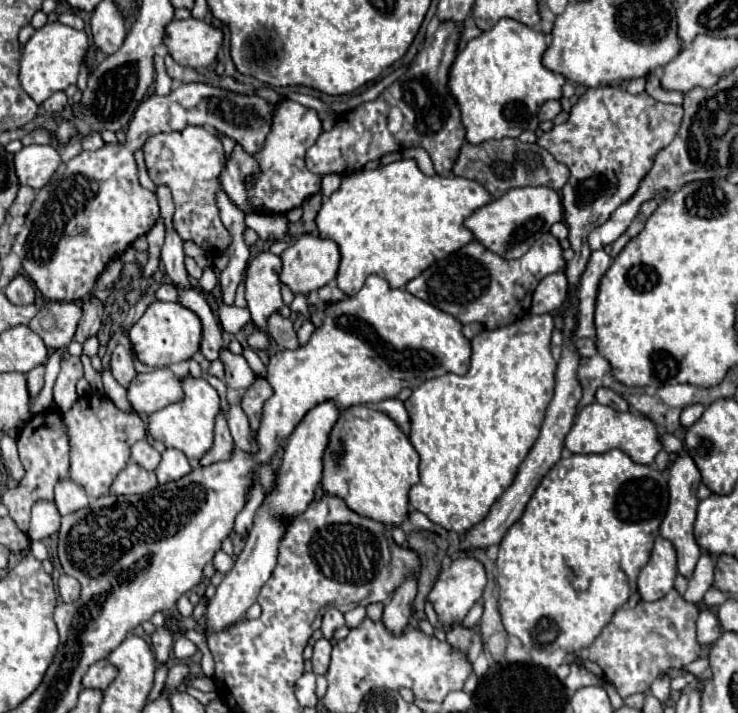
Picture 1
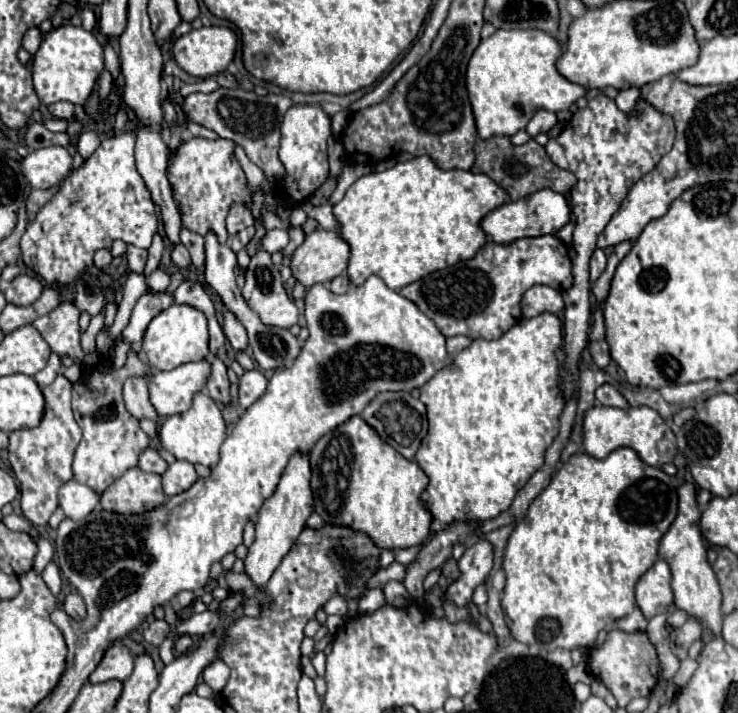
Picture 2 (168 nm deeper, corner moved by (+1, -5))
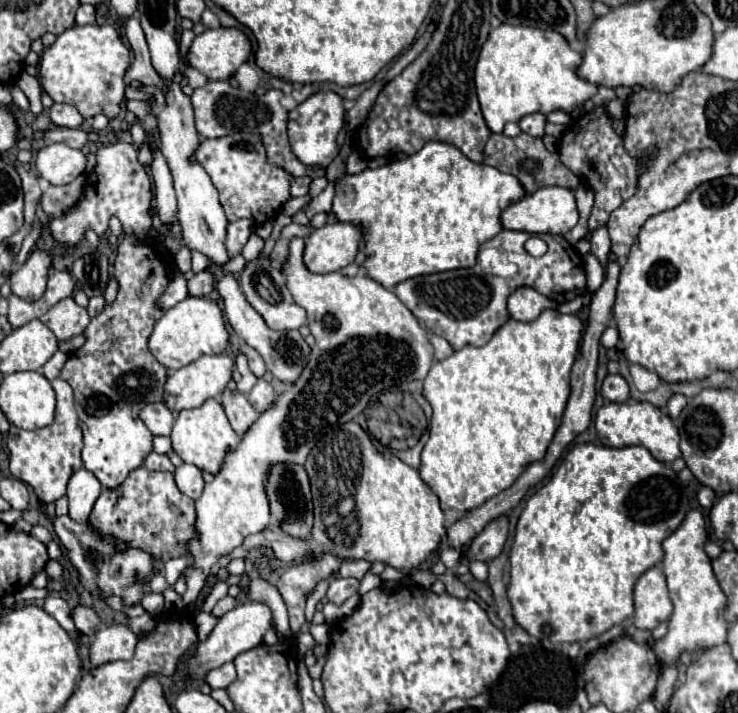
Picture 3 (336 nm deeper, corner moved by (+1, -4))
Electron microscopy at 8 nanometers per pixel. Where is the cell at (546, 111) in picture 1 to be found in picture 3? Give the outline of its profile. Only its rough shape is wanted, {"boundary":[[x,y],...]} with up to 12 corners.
{"boundary":[[532,113],[520,119],[520,129],[542,137],[546,115]]}

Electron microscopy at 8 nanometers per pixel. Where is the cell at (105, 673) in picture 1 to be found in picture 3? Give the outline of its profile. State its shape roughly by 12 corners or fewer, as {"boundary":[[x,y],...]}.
{"boundary":[[130,627],[98,629],[90,647],[92,667],[128,661],[138,637]]}

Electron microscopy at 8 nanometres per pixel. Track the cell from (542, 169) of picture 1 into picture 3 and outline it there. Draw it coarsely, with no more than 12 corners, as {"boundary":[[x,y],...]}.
{"boundary":[[492,133],[484,163],[514,175],[528,195],[580,179],[540,137]]}

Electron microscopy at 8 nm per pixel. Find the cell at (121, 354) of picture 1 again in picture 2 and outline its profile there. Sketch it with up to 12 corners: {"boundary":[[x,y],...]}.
{"boundary":[[144,378],[124,382],[124,402],[138,420],[160,420]]}

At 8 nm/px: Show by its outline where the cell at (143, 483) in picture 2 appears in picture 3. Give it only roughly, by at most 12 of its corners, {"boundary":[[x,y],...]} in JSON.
{"boundary":[[138,467],[102,489],[98,531],[182,557],[194,501],[172,473]]}

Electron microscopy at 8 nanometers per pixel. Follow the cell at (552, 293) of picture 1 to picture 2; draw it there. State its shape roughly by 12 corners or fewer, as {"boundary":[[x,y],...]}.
{"boundary":[[532,286],[522,294],[524,318],[542,312],[560,314],[562,294],[550,286]]}

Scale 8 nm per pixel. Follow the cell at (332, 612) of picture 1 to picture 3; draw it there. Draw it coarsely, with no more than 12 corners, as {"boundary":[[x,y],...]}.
{"boundary":[[336,577],[330,581],[326,597],[342,605],[356,595],[360,579]]}

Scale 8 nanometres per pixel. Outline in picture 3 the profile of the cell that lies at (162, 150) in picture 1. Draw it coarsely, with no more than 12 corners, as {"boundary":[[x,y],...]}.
{"boundary":[[258,135],[204,139],[192,153],[228,221],[274,219],[290,177]]}

